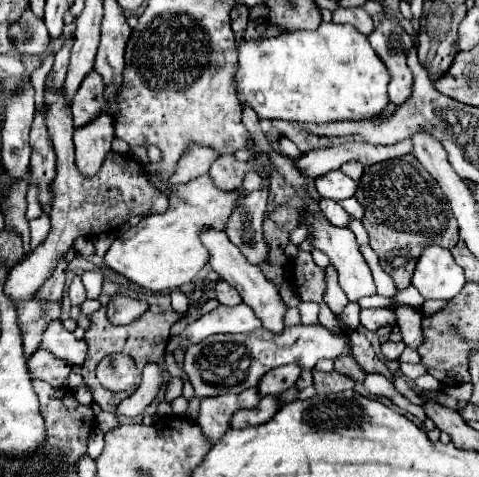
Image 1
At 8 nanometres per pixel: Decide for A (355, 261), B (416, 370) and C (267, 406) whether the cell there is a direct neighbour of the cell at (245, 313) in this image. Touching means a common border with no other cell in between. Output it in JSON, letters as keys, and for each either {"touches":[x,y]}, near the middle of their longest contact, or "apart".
{"A":"apart","B":"apart","C":"apart"}

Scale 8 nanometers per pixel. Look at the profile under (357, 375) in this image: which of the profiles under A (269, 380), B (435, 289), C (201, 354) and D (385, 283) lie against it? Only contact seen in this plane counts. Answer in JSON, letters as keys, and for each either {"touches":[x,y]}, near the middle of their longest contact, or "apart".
{"A":"apart","B":"apart","C":{"touches":[342,355]},"D":"apart"}

